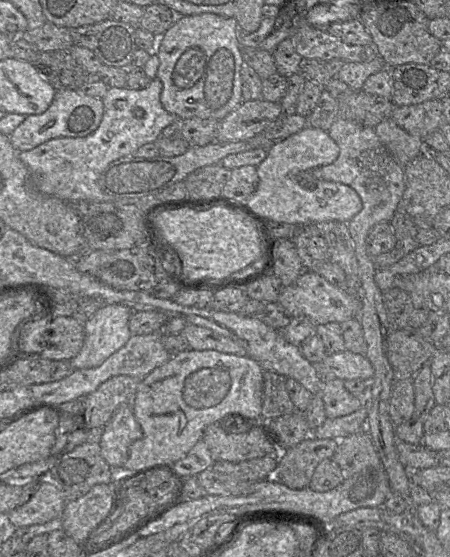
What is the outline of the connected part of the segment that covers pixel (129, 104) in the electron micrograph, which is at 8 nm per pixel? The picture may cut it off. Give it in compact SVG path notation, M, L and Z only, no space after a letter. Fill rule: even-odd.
M156 77L144 89L134 90L110 87L102 98L104 113L98 128L85 137L60 137L50 139L41 145L27 151L19 152L19 158L28 168L33 187L39 192L57 197L66 202L116 202L120 197L106 195L99 185L99 178L104 169L112 162L133 154L147 143L154 143L164 128L179 121L177 117L164 109L160 101L162 83ZM141 108L144 114L141 118L133 115L133 110Z

